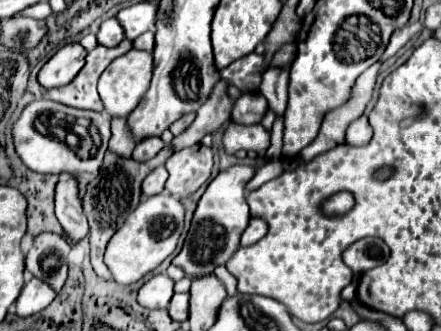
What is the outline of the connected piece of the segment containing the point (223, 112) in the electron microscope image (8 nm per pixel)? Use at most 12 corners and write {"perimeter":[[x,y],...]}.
{"perimeter":[[220,80],[196,120],[172,142],[174,150],[198,144],[230,120],[228,84]]}

